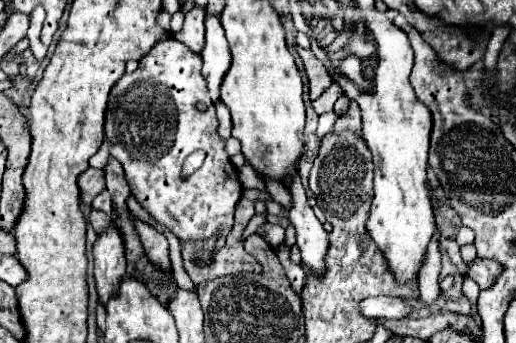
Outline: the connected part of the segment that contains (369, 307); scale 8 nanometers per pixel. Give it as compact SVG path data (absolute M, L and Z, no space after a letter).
M377 296L377 298L365 298L361 304L361 314L367 318L405 318L411 310L409 304L405 304L399 298L389 296Z

